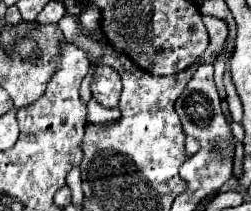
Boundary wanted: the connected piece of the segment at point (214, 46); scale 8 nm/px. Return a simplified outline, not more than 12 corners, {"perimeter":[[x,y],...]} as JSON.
{"perimeter":[[204,17],[210,45],[196,63],[212,63],[228,37],[222,19]]}

